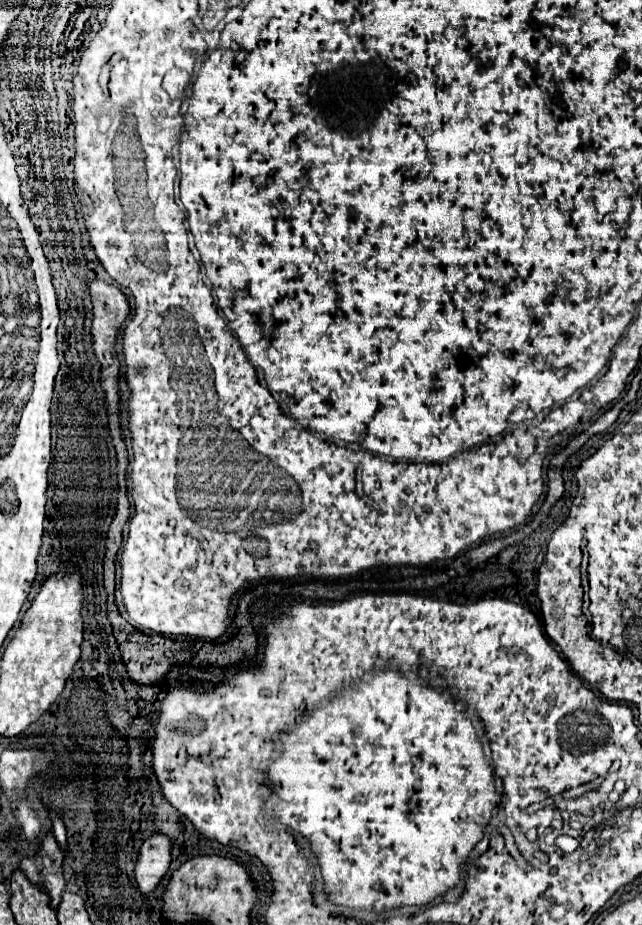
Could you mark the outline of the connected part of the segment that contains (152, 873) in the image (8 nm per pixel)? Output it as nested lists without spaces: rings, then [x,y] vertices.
[[[153,834],[143,840],[137,862],[135,862],[135,880],[143,894],[149,894],[157,888],[161,878],[167,874],[171,864],[171,840],[163,834]]]

